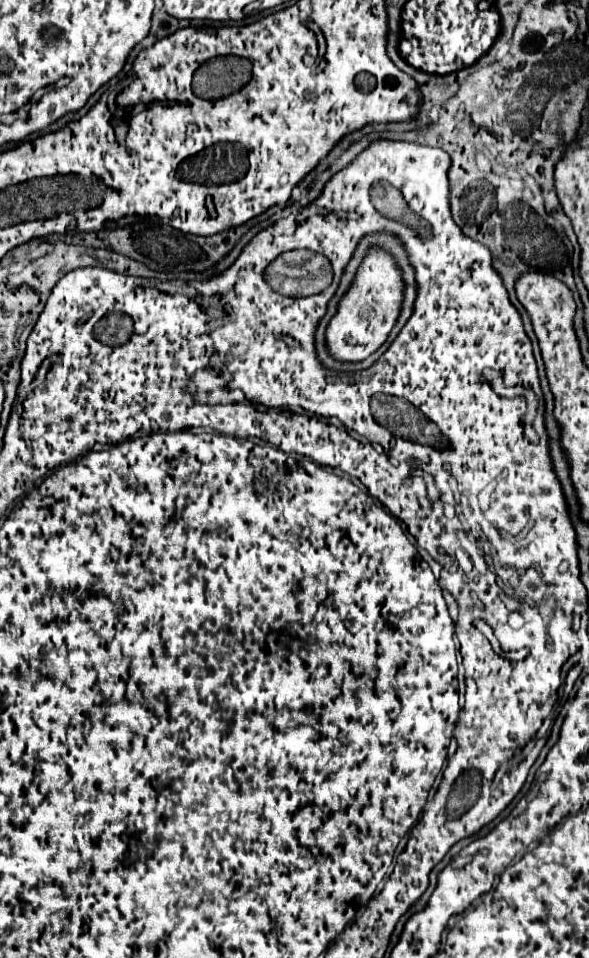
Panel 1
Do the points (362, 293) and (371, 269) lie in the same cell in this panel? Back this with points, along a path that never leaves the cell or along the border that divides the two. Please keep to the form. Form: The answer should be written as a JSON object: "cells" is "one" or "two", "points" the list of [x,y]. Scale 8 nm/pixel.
{"cells":"one","points":[[370,280]]}

